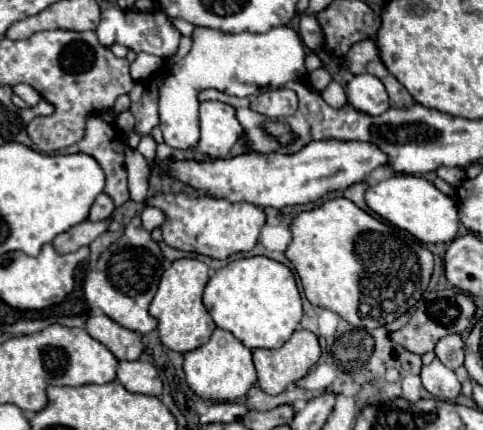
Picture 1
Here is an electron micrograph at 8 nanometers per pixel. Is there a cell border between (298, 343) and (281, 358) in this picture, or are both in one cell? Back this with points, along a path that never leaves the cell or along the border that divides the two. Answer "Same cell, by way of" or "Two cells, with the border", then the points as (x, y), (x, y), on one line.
Same cell, by way of (288, 350)

